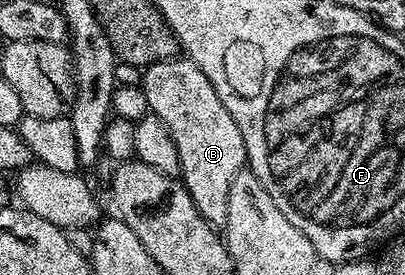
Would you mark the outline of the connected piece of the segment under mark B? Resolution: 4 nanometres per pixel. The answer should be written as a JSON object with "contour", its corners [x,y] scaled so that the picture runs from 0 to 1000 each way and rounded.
{"contour":[[[440,204],[385,225],[356,244],[351,269],[358,273],[343,287],[343,309],[363,349],[368,411],[402,436],[412,480],[422,480],[422,509],[432,509],[432,553],[442,553],[447,600],[444,662],[457,673],[481,756],[491,756],[491,771],[516,804],[519,822],[553,825],[560,800],[560,713],[570,698],[570,655],[580,655],[585,629],[610,604],[600,480],[590,480],[590,451],[580,451],[580,436],[570,436],[570,407],[551,393],[551,364],[541,364],[541,335],[531,335],[521,291],[511,291],[511,276],[501,276],[494,247],[479,225],[469,225],[464,207]]]}

